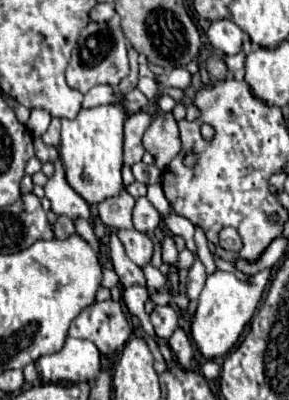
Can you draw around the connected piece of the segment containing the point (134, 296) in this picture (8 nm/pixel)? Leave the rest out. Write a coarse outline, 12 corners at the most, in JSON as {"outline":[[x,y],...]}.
{"outline":[[128,287],[122,301],[136,316],[146,335],[156,338],[150,315],[145,312],[148,291]]}

